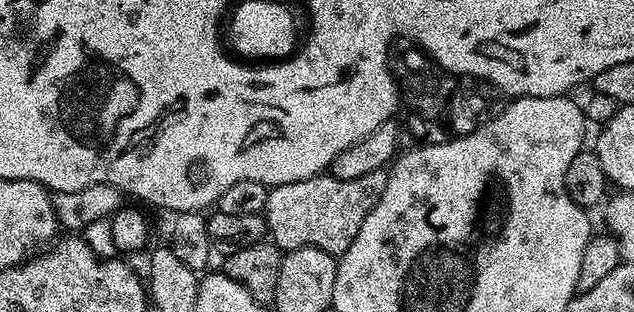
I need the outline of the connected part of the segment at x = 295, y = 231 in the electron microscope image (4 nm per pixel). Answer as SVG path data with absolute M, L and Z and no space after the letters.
M387 169L370 172L354 180L338 180L330 172L325 172L294 184L273 186L268 190L263 211L268 238L284 252L309 246L333 256L345 254L350 244L354 244L358 228L362 228L362 220L366 220L374 204L382 200L387 179Z

